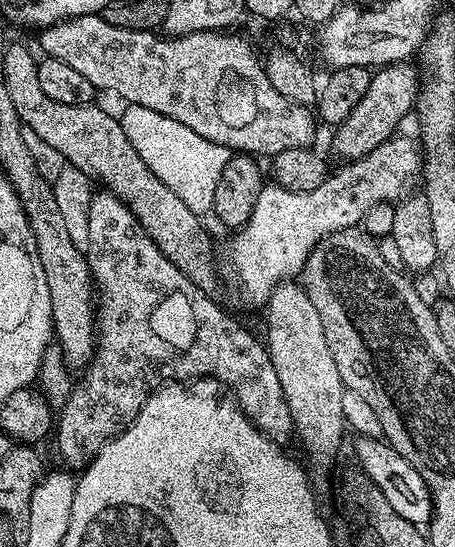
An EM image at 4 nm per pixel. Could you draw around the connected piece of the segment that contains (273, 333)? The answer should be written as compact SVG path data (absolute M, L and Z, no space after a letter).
M281 282L270 294L266 311L268 357L274 362L274 370L278 370L278 382L282 382L282 394L286 394L286 406L290 406L295 439L300 439L308 455L307 467L313 473L317 472L315 487L323 490L328 484L327 472L336 464L336 455L346 433L342 414L342 394L346 389L338 374L334 354L330 354L326 330L322 330L322 318L318 318L314 302L310 302L299 283Z

